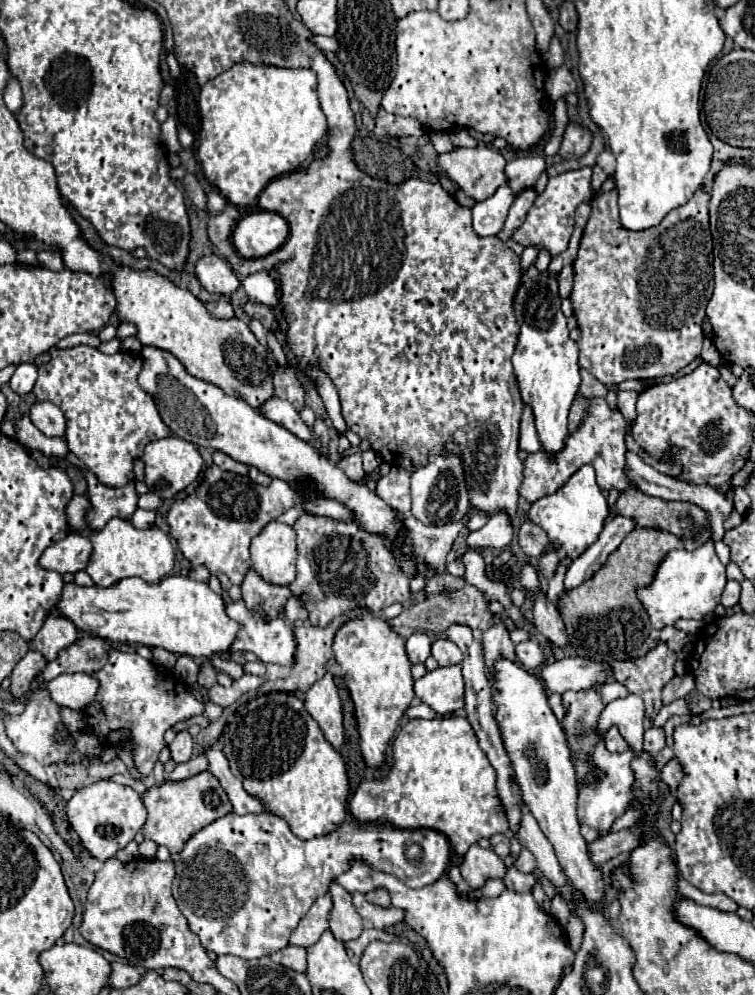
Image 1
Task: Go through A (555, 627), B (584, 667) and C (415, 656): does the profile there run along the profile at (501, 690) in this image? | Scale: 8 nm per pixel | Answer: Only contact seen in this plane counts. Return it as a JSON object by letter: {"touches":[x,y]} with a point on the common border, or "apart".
{"A":"apart","B":{"touches":[542,683]},"C":"apart"}

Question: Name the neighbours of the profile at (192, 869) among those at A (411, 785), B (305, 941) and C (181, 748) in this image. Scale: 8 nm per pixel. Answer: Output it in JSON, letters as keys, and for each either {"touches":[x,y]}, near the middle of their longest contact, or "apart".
{"A":{"touches":[413,828]},"B":{"touches":[305,915]},"C":"apart"}

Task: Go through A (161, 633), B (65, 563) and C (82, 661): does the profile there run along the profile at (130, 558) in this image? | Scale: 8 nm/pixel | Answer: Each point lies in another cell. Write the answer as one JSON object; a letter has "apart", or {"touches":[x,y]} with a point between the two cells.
{"A":{"touches":[131,577]},"B":{"touches":[90,552]},"C":"apart"}

